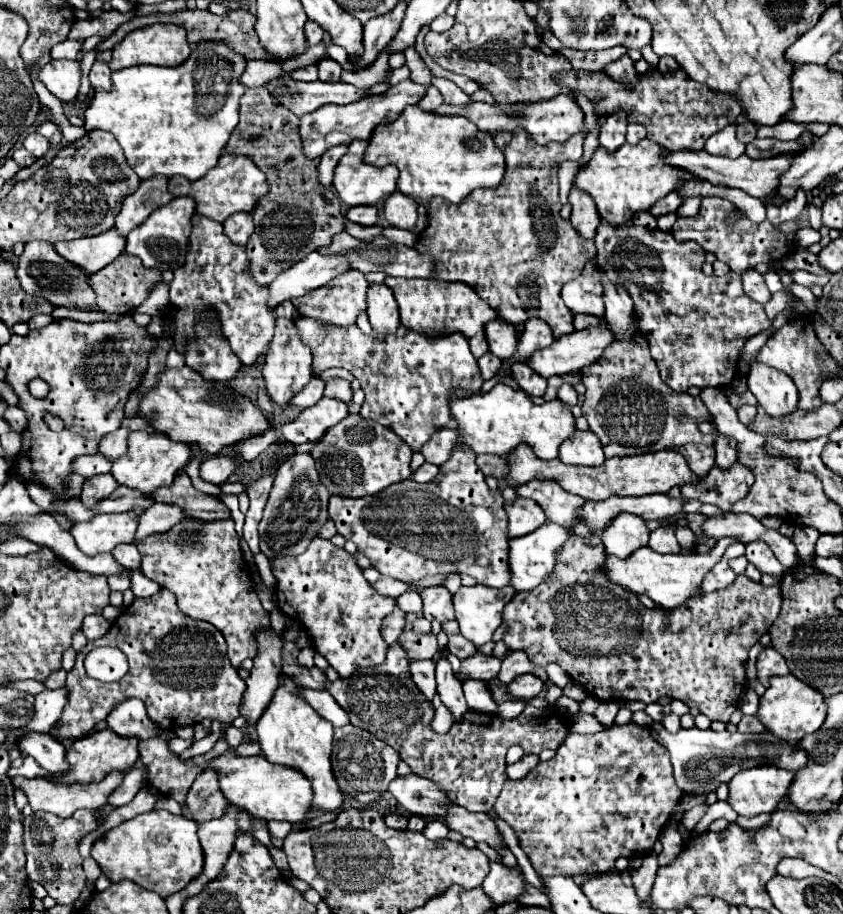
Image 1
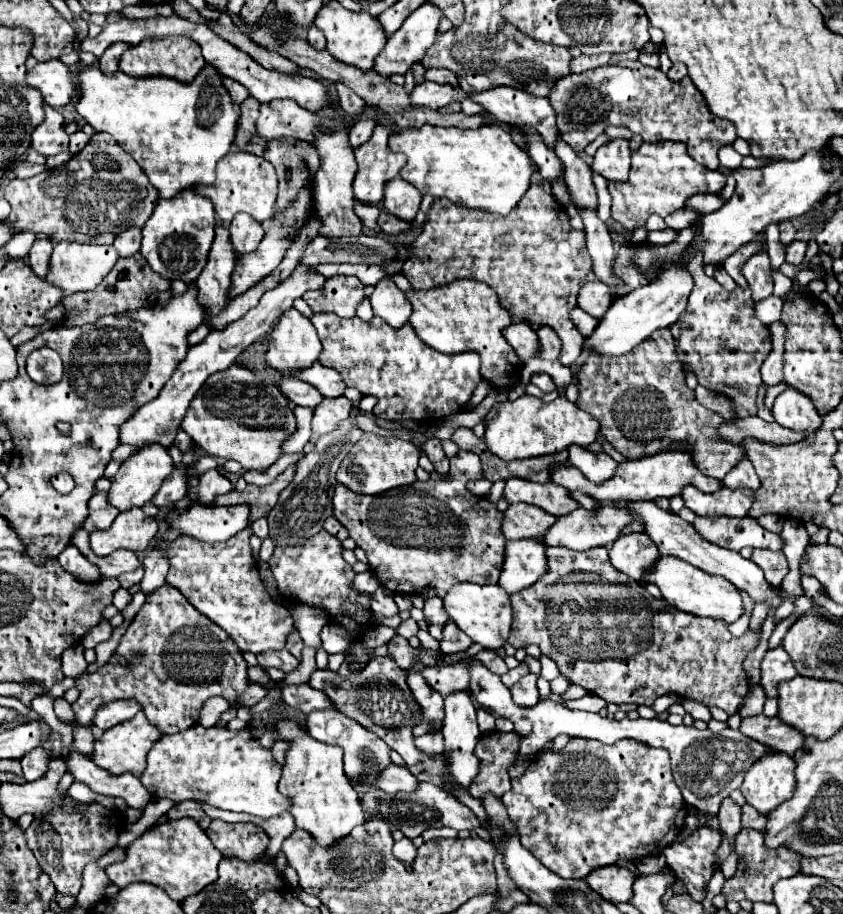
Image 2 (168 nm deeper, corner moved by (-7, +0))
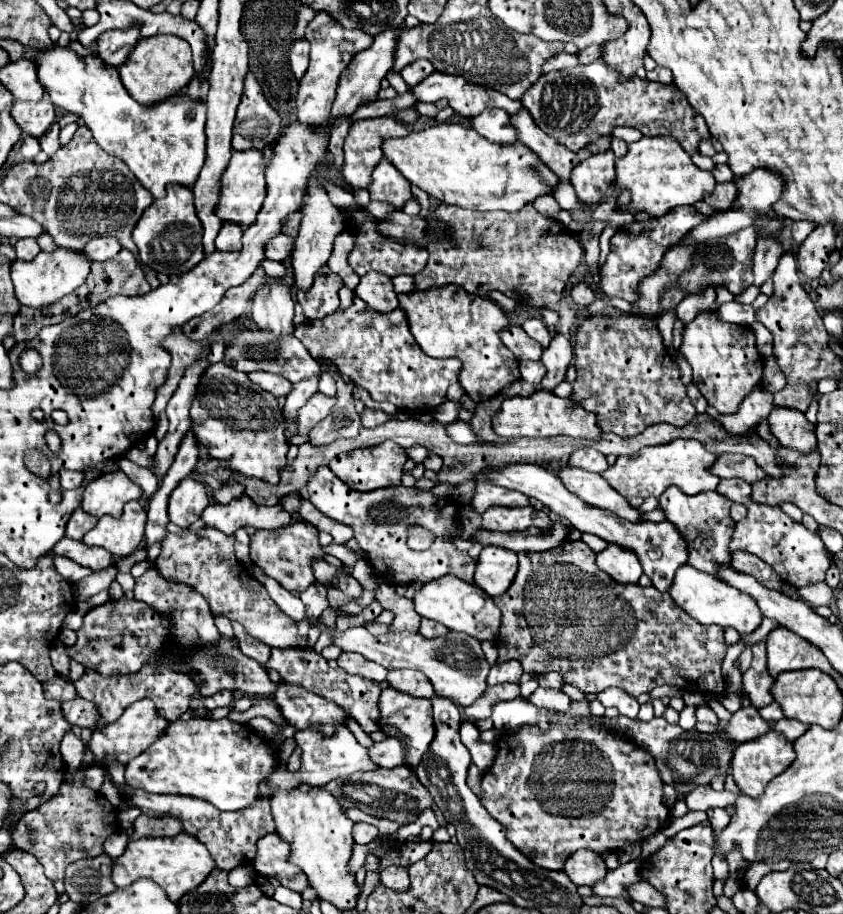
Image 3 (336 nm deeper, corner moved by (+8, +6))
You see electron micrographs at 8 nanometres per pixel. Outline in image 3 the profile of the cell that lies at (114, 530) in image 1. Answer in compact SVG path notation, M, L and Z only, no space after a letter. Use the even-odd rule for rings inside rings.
M129 501L119 519L109 515L101 517L83 541L87 545L107 549L113 557L129 557L143 541L145 521L147 515L143 505L139 501Z

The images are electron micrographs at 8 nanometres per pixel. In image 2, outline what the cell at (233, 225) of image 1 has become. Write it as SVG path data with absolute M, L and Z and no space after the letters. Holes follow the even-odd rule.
M238 213L232 223L230 223L230 239L232 245L238 253L250 253L258 247L258 243L264 237L264 229L262 223L258 223L256 219L248 217L248 213Z

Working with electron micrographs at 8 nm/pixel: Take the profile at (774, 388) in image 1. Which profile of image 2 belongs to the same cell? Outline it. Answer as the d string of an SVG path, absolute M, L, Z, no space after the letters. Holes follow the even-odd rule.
M786 387L786 391L782 391L772 405L772 413L774 419L794 431L804 431L806 435L816 433L816 429L820 427L820 415L816 413L812 401L800 393L794 387Z

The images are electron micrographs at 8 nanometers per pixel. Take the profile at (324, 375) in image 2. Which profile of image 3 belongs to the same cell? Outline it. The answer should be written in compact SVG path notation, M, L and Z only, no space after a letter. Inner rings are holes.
M239 331L229 347L225 349L225 357L223 361L243 373L253 373L253 371L269 371L269 373L277 373L283 375L285 379L289 379L291 383L297 383L301 379L307 379L309 375L319 375L319 363L317 359L307 351L307 347L295 337L295 335L273 335L269 331Z

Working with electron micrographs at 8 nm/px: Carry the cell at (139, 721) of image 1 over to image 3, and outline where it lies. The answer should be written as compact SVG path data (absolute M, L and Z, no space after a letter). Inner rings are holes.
M81 697L69 703L61 703L61 713L71 725L77 725L77 727L93 729L97 723L97 707L93 707L93 703Z

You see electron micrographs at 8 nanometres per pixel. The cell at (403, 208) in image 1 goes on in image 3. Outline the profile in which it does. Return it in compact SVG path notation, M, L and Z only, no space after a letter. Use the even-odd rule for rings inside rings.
M387 157L379 161L373 171L373 181L367 187L373 201L387 201L397 209L411 199L411 183L389 163Z

